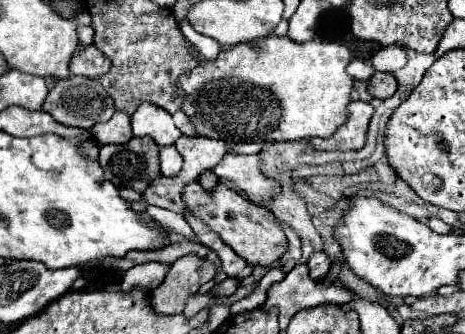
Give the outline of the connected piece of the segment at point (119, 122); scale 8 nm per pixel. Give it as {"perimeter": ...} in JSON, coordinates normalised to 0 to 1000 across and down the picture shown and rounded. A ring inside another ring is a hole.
{"perimeter":[[[247,332],[247,344],[234,362],[196,380],[196,404],[213,416],[222,434],[265,434],[286,410],[282,350],[269,332]]]}

